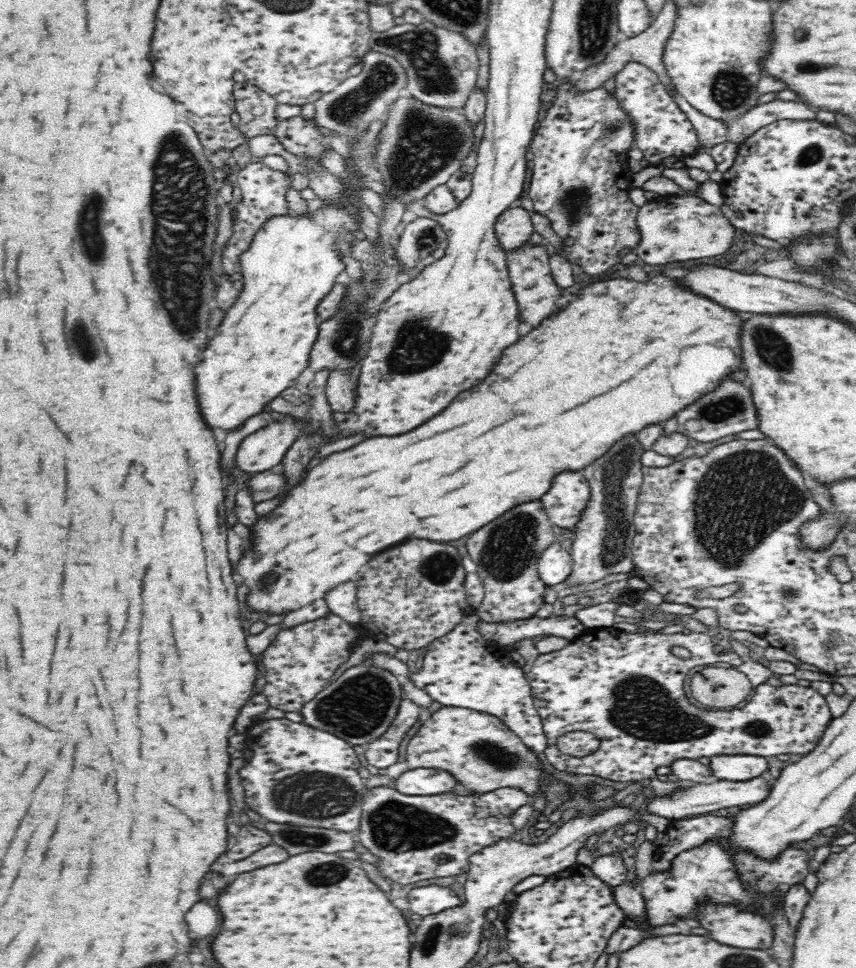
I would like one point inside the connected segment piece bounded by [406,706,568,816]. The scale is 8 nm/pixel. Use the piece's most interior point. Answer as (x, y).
(482, 753)

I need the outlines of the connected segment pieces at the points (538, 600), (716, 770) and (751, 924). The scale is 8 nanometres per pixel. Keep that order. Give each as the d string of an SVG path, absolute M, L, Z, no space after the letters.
M540 499L518 504L496 522L470 534L465 545L484 585L479 619L487 623L509 623L534 617L544 604L546 587L537 572L542 552L555 543L553 524Z
M734 754L712 757L709 769L720 780L744 782L760 777L769 765L764 757Z
M706 904L698 910L698 922L702 924L702 928L712 932L710 936L714 940L722 944L758 950L772 947L772 925L766 919L736 906Z

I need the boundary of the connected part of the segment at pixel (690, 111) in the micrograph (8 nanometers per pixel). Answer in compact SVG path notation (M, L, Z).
M678 93L674 94L673 100L676 105L680 107L688 117L689 122L695 127L695 132L697 133L698 152L708 151L713 146L717 144L722 144L723 142L732 142L739 145L742 141L747 140L760 130L764 126L769 126L772 122L777 122L777 120L782 120L782 118L791 118L792 120L812 120L816 118L816 112L810 110L806 104L802 102L786 102L786 100L775 99L772 102L766 102L766 104L757 105L752 107L748 112L744 113L740 118L736 119L734 122L726 122L723 120L714 120L710 117L704 116L700 111L697 111L688 102L682 99Z

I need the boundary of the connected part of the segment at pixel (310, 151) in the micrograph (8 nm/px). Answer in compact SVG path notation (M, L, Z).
M298 115L279 122L275 135L290 154L322 158L322 150L329 146L328 137L322 136L313 122Z

